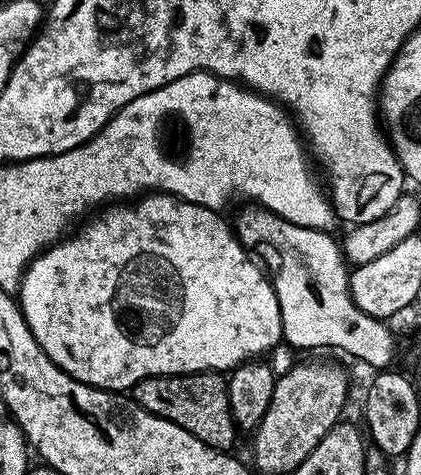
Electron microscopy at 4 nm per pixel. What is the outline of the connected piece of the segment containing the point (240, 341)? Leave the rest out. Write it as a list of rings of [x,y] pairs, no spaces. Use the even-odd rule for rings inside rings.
[[[147,193],[135,198],[129,205],[110,205],[99,210],[83,231],[75,230],[69,237],[47,247],[42,254],[36,256],[22,275],[22,286],[16,292],[16,299],[22,308],[28,329],[47,357],[76,381],[98,387],[101,391],[126,393],[140,380],[149,379],[152,375],[195,375],[198,371],[229,373],[241,363],[257,360],[265,356],[262,355],[265,351],[272,350],[277,343],[281,344],[282,318],[273,282],[268,278],[267,272],[265,275],[261,271],[263,268],[257,262],[254,264],[250,260],[253,259],[251,252],[243,247],[235,228],[231,224],[229,227],[218,215],[221,214],[215,208],[189,203],[174,195]]]

